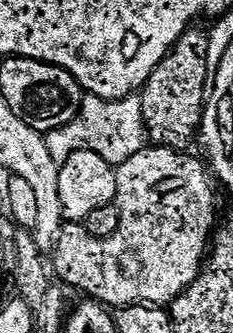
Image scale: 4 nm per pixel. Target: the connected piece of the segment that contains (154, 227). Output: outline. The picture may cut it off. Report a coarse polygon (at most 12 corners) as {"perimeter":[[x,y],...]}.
{"perimeter":[[144,147],[102,241],[64,224],[54,276],[107,307],[167,307],[213,233],[202,160]]}

